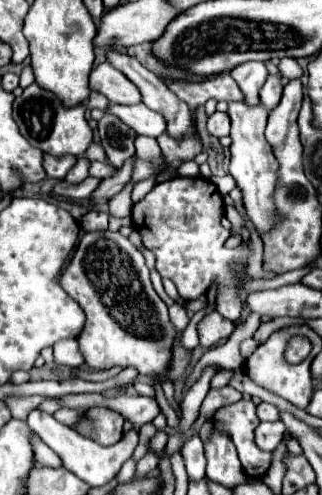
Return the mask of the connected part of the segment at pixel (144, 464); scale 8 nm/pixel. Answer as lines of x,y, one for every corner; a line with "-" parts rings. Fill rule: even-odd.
148,451
148,453
138,461
138,471
136,471
136,473
138,473
138,475
144,475
144,473
156,469
156,465
158,465
158,455
152,453
152,451

